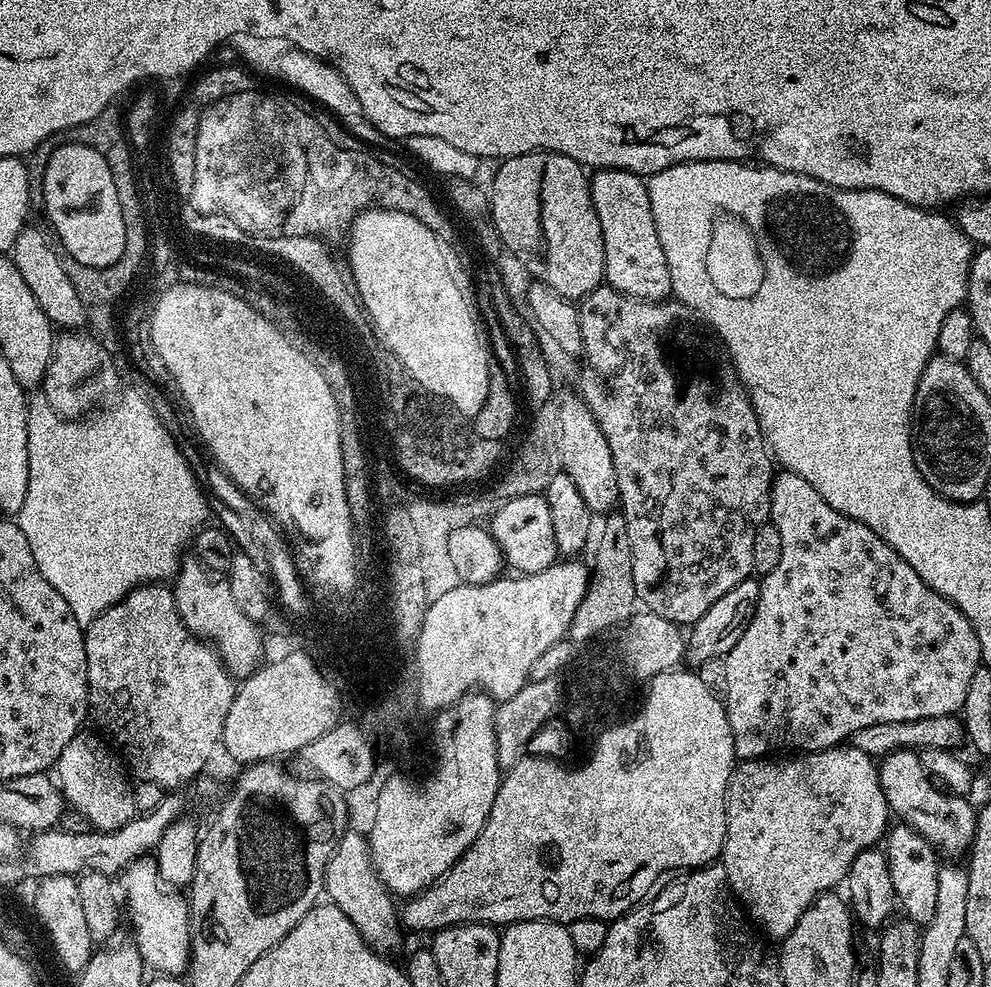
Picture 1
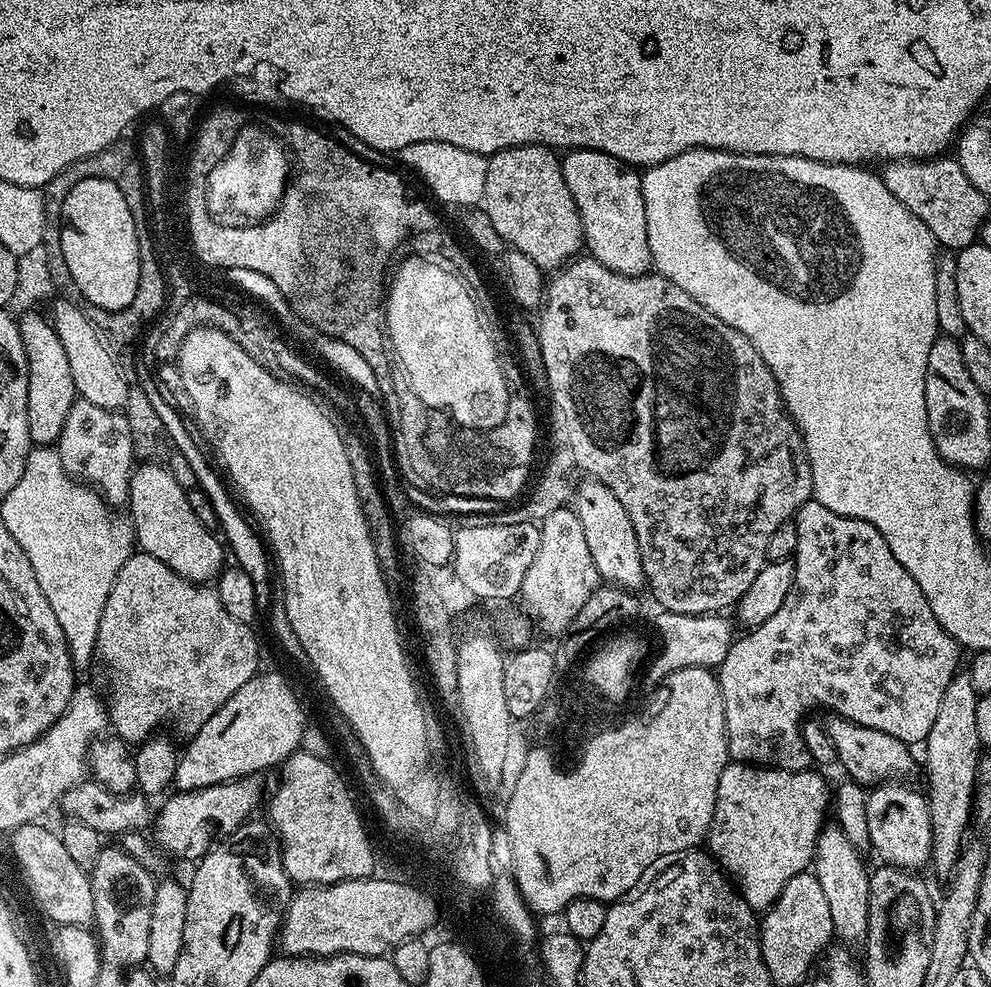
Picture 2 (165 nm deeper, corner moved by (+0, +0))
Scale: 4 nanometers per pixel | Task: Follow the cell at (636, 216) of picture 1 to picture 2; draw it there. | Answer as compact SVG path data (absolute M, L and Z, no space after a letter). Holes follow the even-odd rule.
M578 148L569 151L563 157L562 174L566 178L566 186L570 186L570 194L574 194L574 202L580 211L587 251L598 262L602 262L602 266L618 274L649 275L654 265L650 254L650 234L646 234L646 202L642 198L641 173L633 165L624 164L605 152L599 152L593 148Z

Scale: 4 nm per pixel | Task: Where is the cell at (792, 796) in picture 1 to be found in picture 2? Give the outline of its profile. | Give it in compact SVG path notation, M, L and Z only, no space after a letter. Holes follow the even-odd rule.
M729 762L722 770L722 778L718 778L718 794L714 802L714 818L712 825L708 828L706 837L706 848L714 857L717 864L724 869L725 873L734 881L735 887L740 893L740 897L747 902L754 910L766 910L782 894L782 886L794 878L794 874L805 871L813 863L816 854L816 843L821 828L825 827L824 815L830 812L830 784L819 776L819 771L809 770L806 772L791 772L781 768L762 768L754 764L741 764L739 762Z

